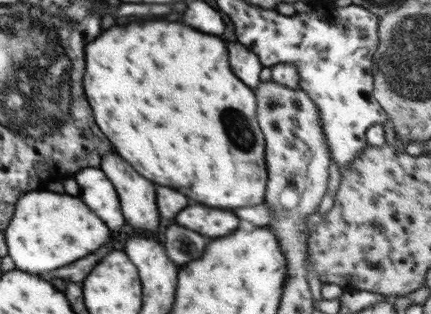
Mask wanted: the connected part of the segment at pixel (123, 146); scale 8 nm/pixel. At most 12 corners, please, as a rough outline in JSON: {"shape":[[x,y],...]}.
{"shape":[[112,26],[95,123],[138,174],[264,203],[265,136],[220,38]]}

